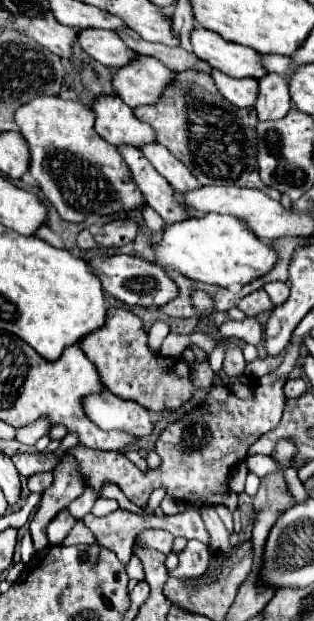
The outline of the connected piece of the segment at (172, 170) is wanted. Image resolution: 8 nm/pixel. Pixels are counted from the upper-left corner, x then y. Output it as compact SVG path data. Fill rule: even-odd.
M151 143L149 147L141 147L143 155L151 161L151 165L171 183L175 193L187 193L191 189L199 189L201 183L195 179L195 175L179 161L175 159L169 149L165 149L159 143Z

